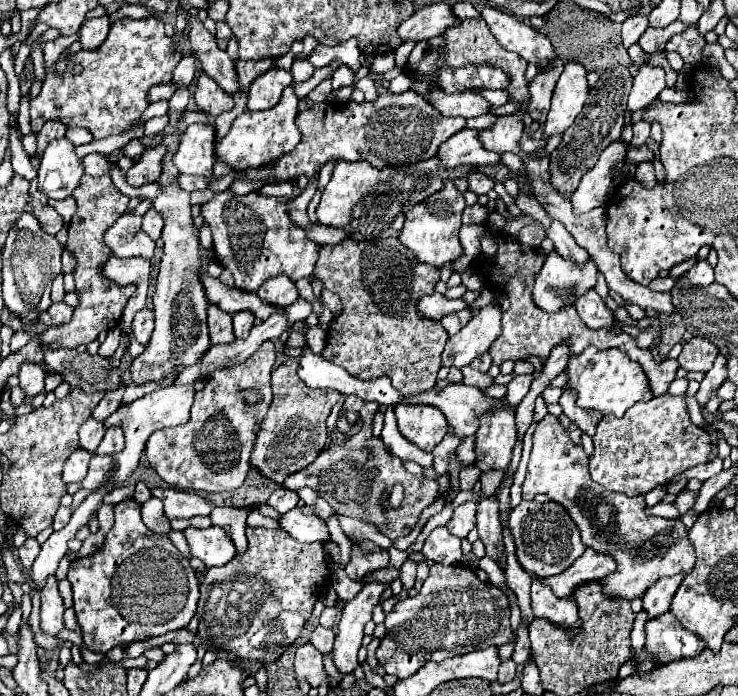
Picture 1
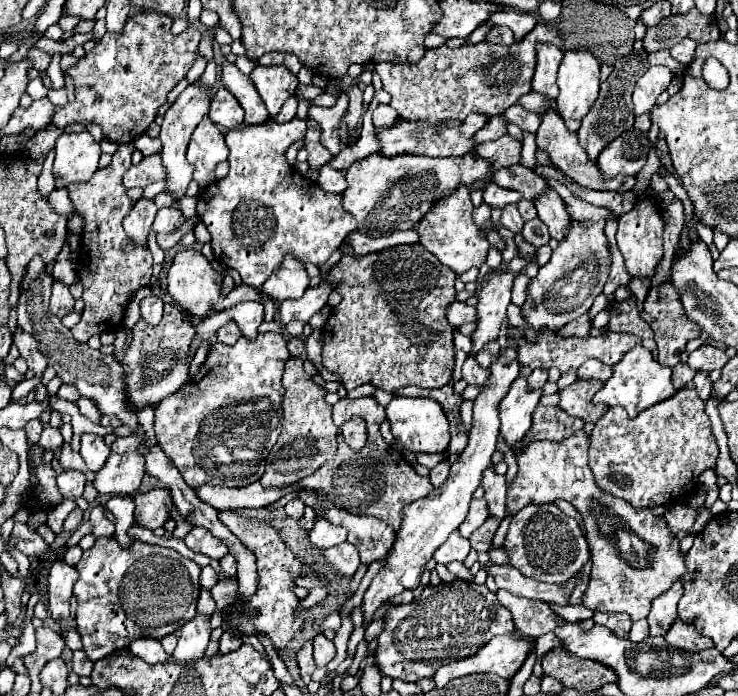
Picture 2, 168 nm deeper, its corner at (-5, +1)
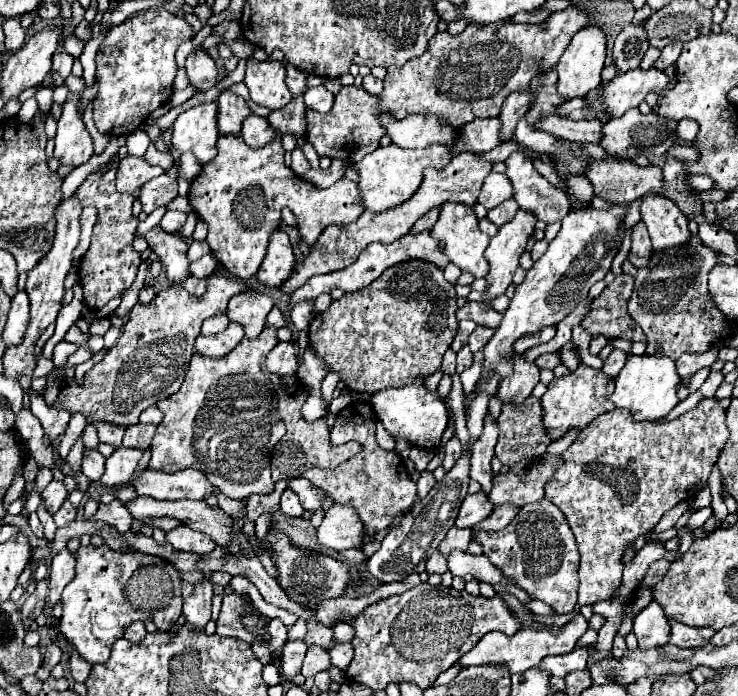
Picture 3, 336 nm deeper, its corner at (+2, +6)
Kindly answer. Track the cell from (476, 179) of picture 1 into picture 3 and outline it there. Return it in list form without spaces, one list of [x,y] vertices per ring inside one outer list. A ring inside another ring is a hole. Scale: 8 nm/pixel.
[[[490,173],[488,179],[484,179],[478,203],[486,209],[494,209],[508,199],[512,199],[512,183],[508,183],[508,177],[502,173]]]

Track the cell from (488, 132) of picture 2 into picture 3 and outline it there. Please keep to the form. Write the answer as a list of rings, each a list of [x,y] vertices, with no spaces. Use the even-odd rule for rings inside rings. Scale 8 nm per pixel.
[[[528,89],[508,95],[508,99],[504,101],[504,107],[498,115],[498,119],[500,119],[500,137],[504,141],[512,139],[516,123],[526,115],[528,107],[530,107],[530,91]]]

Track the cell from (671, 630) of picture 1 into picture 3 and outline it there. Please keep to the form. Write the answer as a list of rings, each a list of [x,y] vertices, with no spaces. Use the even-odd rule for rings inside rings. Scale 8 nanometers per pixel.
[[[670,619],[672,631],[670,631],[670,643],[678,647],[704,647],[716,631],[712,629],[700,629],[700,627],[690,627],[682,625],[674,619]]]

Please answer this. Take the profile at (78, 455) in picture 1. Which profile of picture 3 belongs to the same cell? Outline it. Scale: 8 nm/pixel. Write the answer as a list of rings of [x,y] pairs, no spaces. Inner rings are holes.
[[[52,481],[44,491],[42,491],[42,497],[44,497],[44,505],[50,513],[56,513],[60,509],[60,505],[68,499],[68,491],[66,491],[66,485],[62,481]]]

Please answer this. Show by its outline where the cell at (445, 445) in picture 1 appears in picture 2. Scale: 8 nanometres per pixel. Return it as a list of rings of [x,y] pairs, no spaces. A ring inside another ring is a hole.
[[[443,460],[443,462],[439,462],[439,464],[431,470],[431,474],[429,474],[429,480],[431,480],[433,488],[439,488],[439,486],[447,480],[447,474],[449,474],[449,462]]]

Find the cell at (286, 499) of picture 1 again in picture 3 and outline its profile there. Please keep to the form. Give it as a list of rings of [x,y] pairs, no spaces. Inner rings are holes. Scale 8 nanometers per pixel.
[[[286,489],[286,491],[282,493],[280,511],[282,511],[284,515],[290,515],[290,517],[300,517],[300,515],[304,513],[304,509],[302,509],[302,505],[300,505],[298,497],[296,497],[296,495],[292,495],[292,491],[290,491],[290,489]]]

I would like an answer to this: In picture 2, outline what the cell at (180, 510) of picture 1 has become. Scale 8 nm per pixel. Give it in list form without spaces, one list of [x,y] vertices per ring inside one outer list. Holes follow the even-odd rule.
[[[155,488],[145,494],[135,494],[133,502],[135,502],[135,524],[155,530],[155,528],[161,528],[169,518],[167,506],[173,500],[167,488]]]

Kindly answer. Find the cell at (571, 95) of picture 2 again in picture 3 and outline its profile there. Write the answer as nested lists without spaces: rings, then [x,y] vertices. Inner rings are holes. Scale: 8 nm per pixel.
[[[584,27],[580,29],[570,45],[566,47],[566,51],[562,53],[556,71],[558,71],[558,93],[564,99],[574,99],[574,97],[584,97],[588,91],[596,89],[600,85],[600,71],[604,67],[604,59],[606,59],[606,41],[604,41],[604,33],[598,27]]]

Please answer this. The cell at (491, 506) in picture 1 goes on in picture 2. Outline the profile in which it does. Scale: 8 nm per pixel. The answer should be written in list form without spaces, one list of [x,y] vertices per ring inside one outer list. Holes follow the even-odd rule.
[[[489,466],[483,472],[481,486],[485,488],[485,500],[489,504],[489,514],[491,516],[497,516],[499,520],[505,518],[505,492],[507,492],[505,476],[495,474],[493,466]]]

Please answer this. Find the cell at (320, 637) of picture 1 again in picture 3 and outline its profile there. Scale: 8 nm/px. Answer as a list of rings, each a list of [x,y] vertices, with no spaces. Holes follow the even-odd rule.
[[[308,647],[308,653],[306,653],[306,659],[304,659],[304,665],[302,665],[302,675],[304,677],[314,677],[318,671],[322,669],[328,669],[330,667],[330,657],[328,657],[328,651],[324,647]]]

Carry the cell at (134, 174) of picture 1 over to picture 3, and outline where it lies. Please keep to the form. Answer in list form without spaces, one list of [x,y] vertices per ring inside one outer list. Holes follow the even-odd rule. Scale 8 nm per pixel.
[[[128,155],[118,165],[118,171],[116,171],[116,189],[120,193],[130,193],[132,195],[146,181],[150,181],[152,177],[158,177],[162,173],[164,173],[162,167],[150,165],[144,157]]]

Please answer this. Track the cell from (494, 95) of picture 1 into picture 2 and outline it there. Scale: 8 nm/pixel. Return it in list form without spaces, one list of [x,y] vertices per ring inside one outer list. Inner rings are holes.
[[[529,92],[527,96],[521,96],[521,98],[519,98],[519,104],[523,104],[527,110],[533,110],[533,112],[537,112],[537,114],[547,112],[549,108],[551,108],[553,112],[557,112],[557,114],[559,114],[557,104],[555,104],[555,102],[547,102],[547,98],[537,96],[537,92]]]

